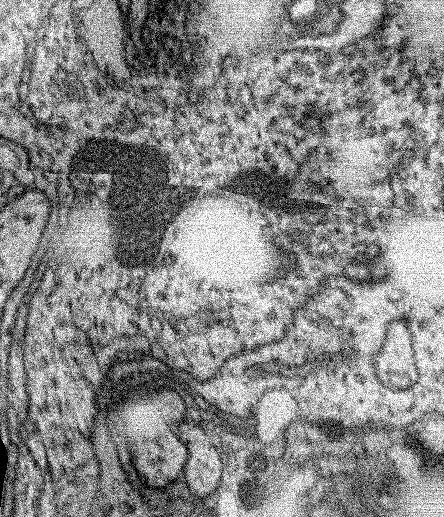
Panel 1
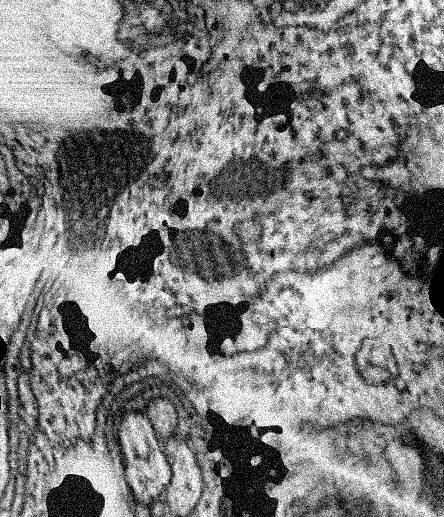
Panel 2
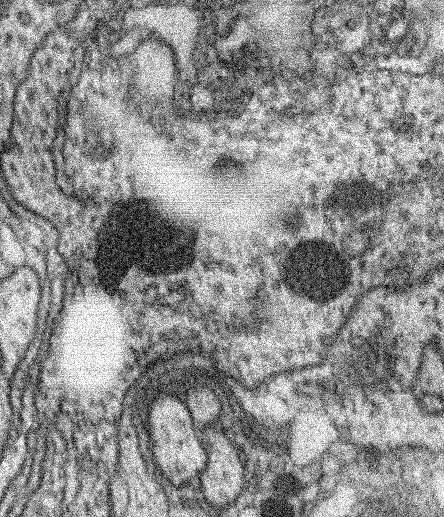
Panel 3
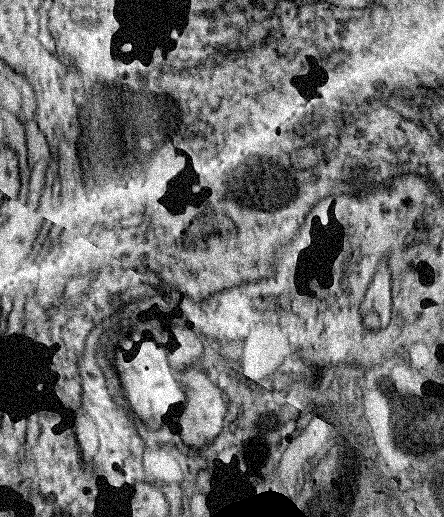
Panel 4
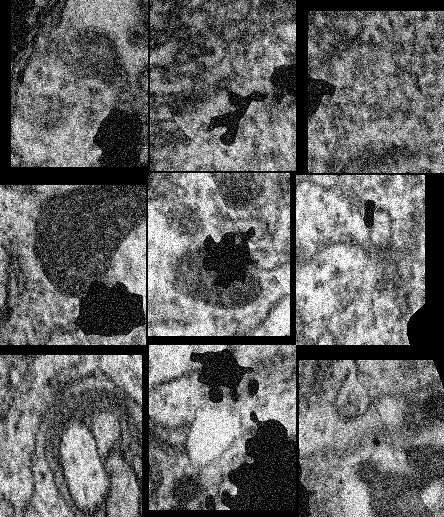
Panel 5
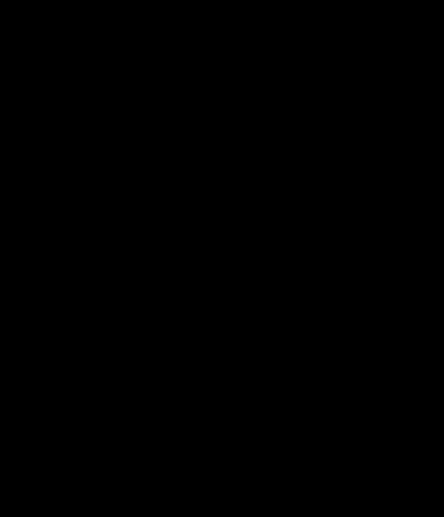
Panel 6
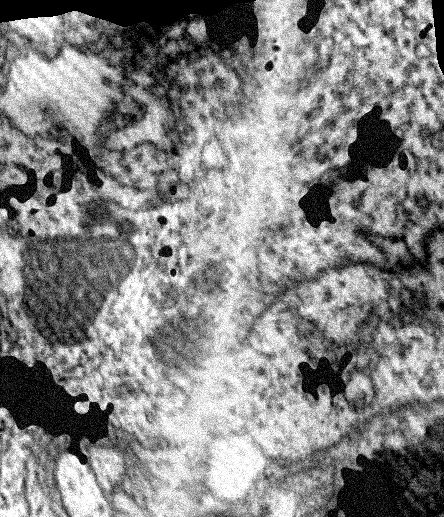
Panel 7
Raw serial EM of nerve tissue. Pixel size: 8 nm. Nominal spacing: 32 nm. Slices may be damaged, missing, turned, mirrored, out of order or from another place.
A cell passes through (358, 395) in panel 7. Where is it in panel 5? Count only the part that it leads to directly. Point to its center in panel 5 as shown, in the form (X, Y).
(352, 398)

